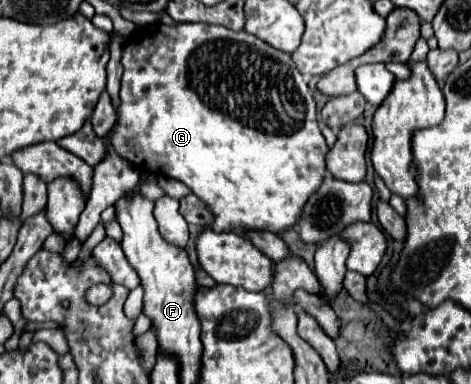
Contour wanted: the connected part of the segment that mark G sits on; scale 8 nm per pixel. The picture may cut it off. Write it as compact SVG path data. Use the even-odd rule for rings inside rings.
M181 22L177 26L153 24L153 26L147 26L145 30L143 28L135 30L129 36L129 40L125 42L121 64L123 64L123 78L121 78L119 122L115 126L115 132L109 134L117 154L127 158L137 168L147 170L149 174L171 176L171 178L187 184L191 188L191 192L197 194L215 214L215 224L211 224L211 228L215 232L237 230L241 236L245 236L245 232L249 232L249 230L267 230L267 232L279 234L279 232L289 230L297 224L297 218L303 212L303 204L321 186L323 174L327 172L325 154L329 148L325 144L325 138L323 138L319 126L317 126L315 100L313 100L309 86L303 80L301 72L295 68L291 54L271 48L267 42L259 40L257 36L253 36L245 30L235 32L235 30L205 24L205 22Z

